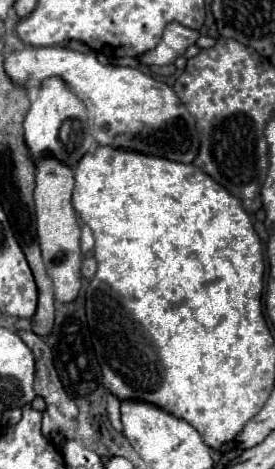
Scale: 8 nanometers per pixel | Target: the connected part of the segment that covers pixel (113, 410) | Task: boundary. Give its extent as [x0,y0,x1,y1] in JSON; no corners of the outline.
[107,393,123,433]

